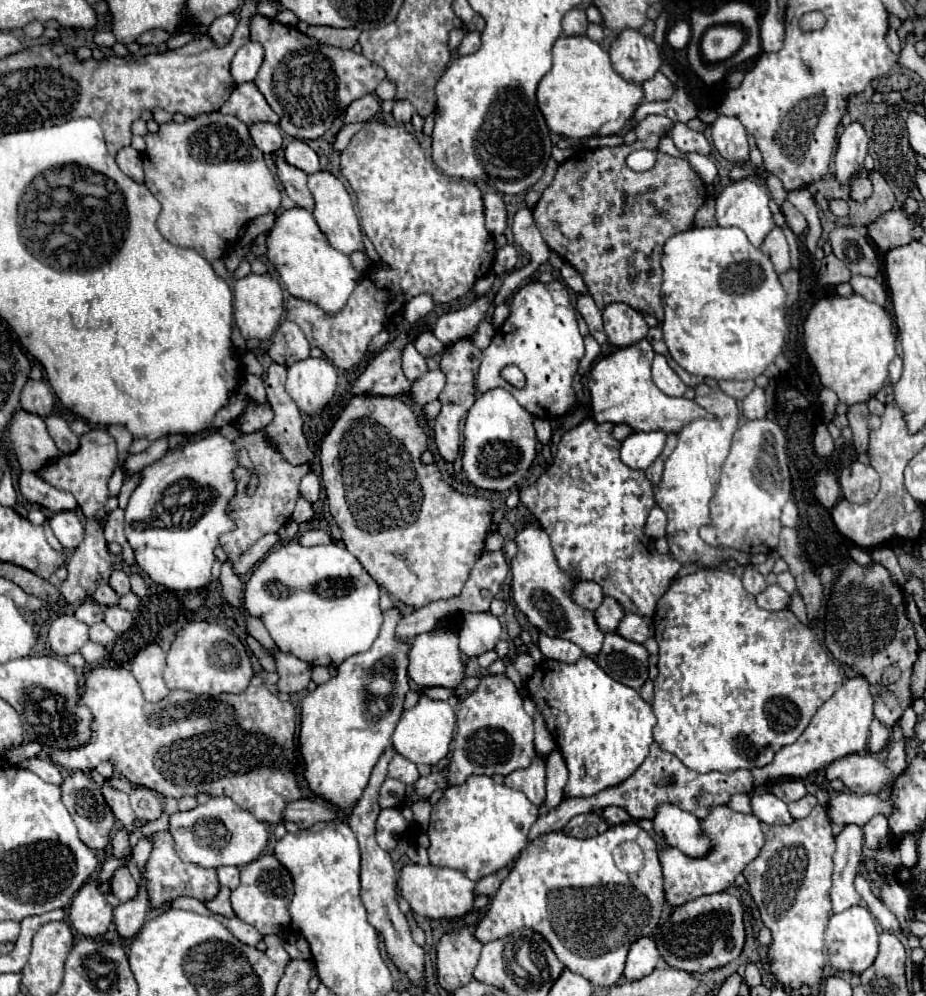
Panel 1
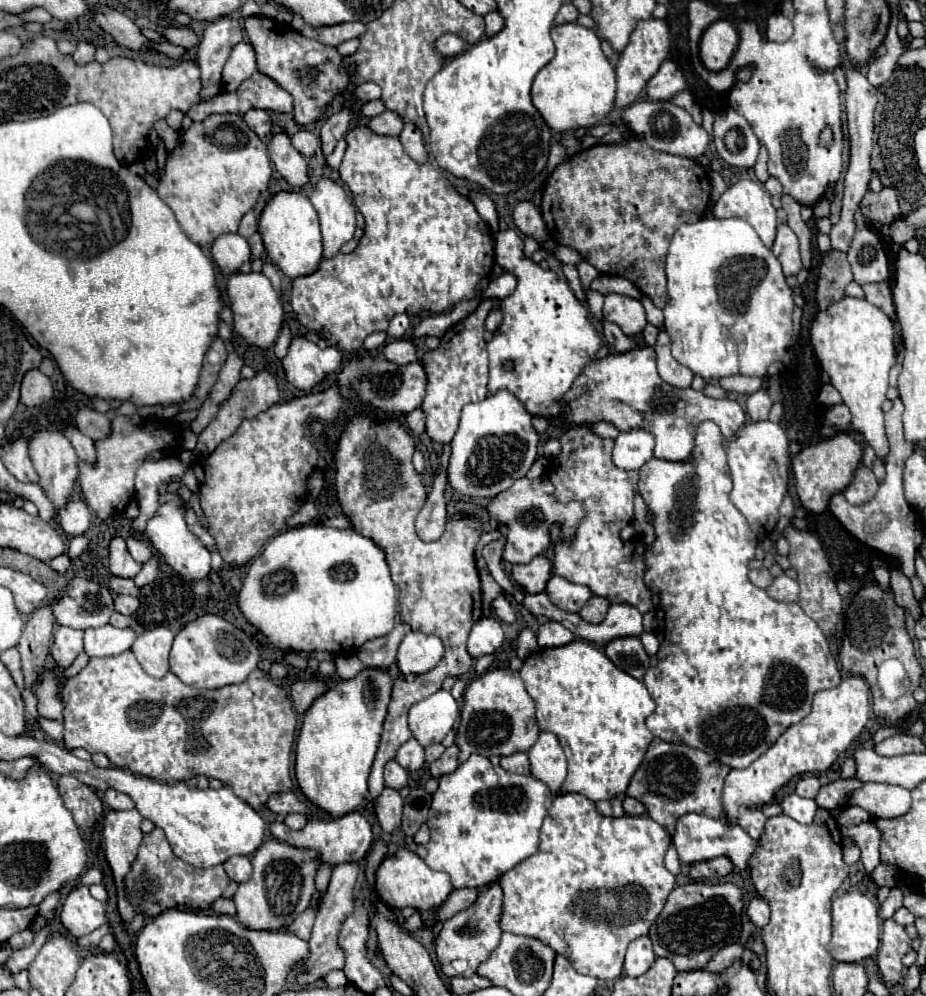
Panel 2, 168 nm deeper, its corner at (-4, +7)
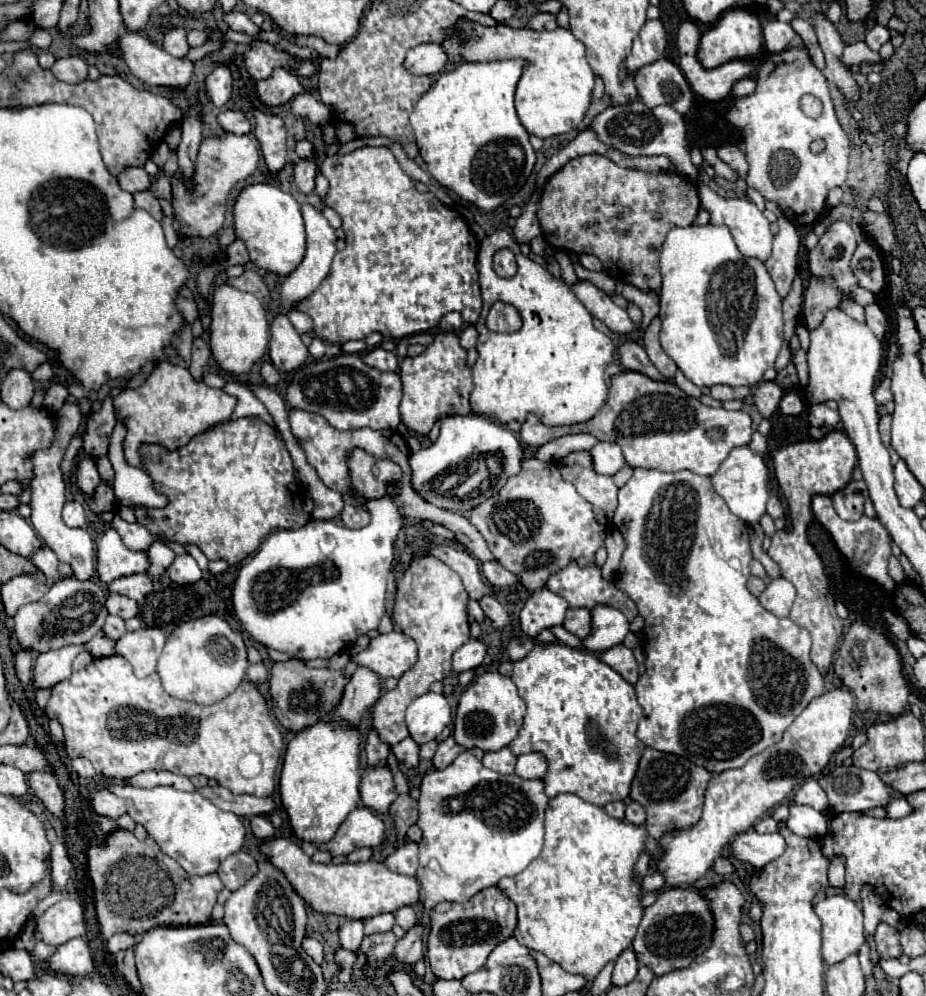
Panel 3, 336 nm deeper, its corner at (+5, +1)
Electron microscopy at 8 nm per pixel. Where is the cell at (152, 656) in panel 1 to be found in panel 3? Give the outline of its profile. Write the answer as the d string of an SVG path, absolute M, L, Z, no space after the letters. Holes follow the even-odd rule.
M140 628L136 632L126 632L116 644L116 654L124 656L132 664L138 678L146 678L156 672L164 640L166 636L158 628Z

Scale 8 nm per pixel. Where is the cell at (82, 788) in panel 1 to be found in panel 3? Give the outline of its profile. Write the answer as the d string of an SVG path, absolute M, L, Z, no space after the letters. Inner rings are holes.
M32 772L28 774L28 784L32 792L42 800L48 812L52 812L56 818L64 816L64 792L54 774Z

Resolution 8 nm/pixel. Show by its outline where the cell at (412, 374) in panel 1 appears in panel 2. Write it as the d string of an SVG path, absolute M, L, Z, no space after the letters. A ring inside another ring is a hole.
M391 340L385 344L383 354L387 360L395 362L395 364L407 364L407 362L415 362L417 354L415 354L415 346L409 340Z

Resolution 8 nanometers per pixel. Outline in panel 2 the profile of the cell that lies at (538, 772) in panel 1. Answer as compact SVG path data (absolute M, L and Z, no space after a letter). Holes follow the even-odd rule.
M517 752L511 756L501 756L501 766L507 772L517 772L517 774L529 774L529 760L525 752Z

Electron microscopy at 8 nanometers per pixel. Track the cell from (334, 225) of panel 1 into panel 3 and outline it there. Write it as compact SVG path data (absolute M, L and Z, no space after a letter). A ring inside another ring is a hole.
M302 204L302 216L304 216L304 224L306 224L306 256L304 256L302 264L290 276L286 276L286 280L282 284L282 302L284 302L286 310L290 310L290 306L294 302L310 296L320 286L320 282L328 276L332 258L336 254L336 240L338 240L336 230L328 224L322 210L314 208L312 204Z

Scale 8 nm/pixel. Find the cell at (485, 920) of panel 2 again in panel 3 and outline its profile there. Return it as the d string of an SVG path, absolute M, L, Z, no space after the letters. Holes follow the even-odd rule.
M484 888L466 902L442 902L430 912L430 936L428 936L428 960L436 978L462 980L466 974L480 970L490 952L512 936L516 926L516 906L512 900L496 888Z

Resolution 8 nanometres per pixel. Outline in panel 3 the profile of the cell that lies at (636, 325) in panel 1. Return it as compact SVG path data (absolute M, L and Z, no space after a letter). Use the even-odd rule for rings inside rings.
M580 282L576 286L572 286L574 294L578 296L578 300L588 308L588 312L592 316L596 316L598 320L602 320L612 332L616 334L628 334L632 332L634 324L628 318L626 310L616 306L606 292L598 290L596 286L592 286L590 282Z

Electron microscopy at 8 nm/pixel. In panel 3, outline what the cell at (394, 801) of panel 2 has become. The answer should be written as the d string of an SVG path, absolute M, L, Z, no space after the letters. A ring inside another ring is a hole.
M366 768L360 782L360 796L366 808L370 808L376 814L386 814L398 796L394 792L390 768Z

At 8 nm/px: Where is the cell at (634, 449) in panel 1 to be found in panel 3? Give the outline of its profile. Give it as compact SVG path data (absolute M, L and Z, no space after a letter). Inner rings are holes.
M598 442L592 450L592 460L594 460L594 470L598 474L606 474L606 476L614 476L620 468L626 466L626 460L622 456L622 448L618 448L618 444L610 444L610 442Z

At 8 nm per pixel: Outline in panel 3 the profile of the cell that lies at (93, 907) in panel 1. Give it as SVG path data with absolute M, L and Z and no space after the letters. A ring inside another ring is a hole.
M60 900L38 918L38 932L46 944L66 944L86 934L84 908L78 900Z

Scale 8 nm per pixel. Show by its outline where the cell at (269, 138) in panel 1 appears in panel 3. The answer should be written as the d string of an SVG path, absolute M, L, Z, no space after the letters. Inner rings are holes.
M226 110L218 116L218 122L220 126L226 130L226 132L232 132L232 134L250 134L252 126L248 122L248 118L244 116L244 112L234 112L234 110Z

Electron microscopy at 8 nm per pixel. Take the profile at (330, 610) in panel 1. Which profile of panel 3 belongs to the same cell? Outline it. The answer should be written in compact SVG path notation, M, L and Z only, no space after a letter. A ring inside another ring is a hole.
M398 488L380 500L370 500L372 520L366 528L352 530L330 520L310 520L298 530L272 532L260 550L244 562L234 582L232 604L244 630L266 648L286 652L298 660L332 658L358 636L378 630L386 614L386 578L394 562L392 542L402 528L396 496Z

